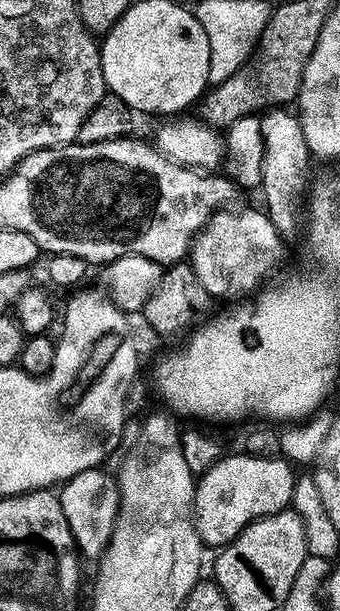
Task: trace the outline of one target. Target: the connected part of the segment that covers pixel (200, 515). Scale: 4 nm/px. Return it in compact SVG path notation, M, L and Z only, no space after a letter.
M238 451L235 457L222 455L210 469L197 478L194 487L194 526L203 546L221 547L236 539L244 527L262 517L270 517L274 513L287 508L294 497L294 473L291 462L277 457L252 457L245 451Z

